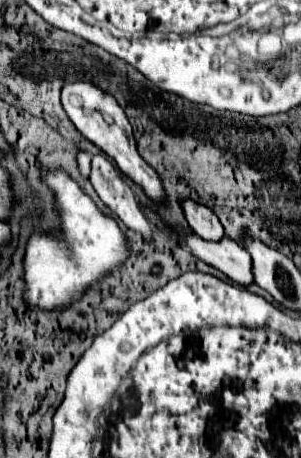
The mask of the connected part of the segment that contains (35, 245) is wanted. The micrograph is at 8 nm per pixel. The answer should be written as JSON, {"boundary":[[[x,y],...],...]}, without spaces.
{"boundary":[[[45,170],[43,180],[47,180],[57,196],[63,218],[63,234],[47,236],[35,232],[31,236],[25,252],[25,300],[31,306],[41,306],[45,310],[61,310],[73,300],[79,300],[87,286],[99,282],[111,268],[123,264],[129,256],[129,242],[117,222],[105,216],[67,172]]]}

